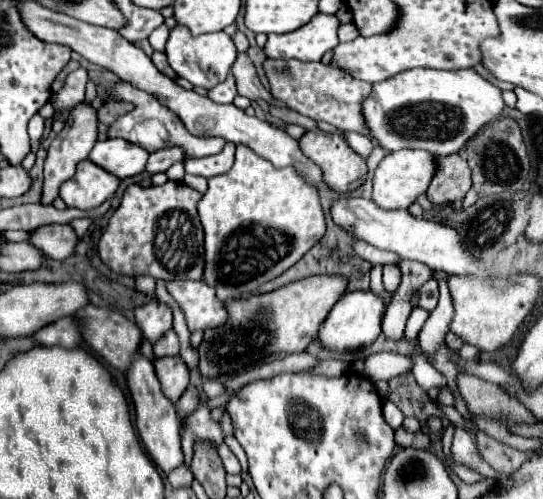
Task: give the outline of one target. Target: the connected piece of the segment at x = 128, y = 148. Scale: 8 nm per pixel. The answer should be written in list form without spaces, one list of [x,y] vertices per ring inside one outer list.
[[[109,138],[99,140],[93,146],[89,160],[105,168],[107,172],[115,174],[117,178],[129,178],[145,170],[149,152],[123,138]]]

